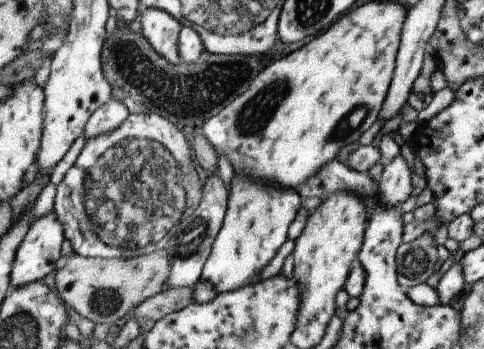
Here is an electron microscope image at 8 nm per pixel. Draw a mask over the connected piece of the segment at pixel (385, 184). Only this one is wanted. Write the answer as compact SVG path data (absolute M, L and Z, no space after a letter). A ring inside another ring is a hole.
M400 155L383 166L382 173L378 177L378 184L381 200L385 204L397 207L405 200L409 200L409 196L413 194L412 172L414 172L413 166L405 162Z

